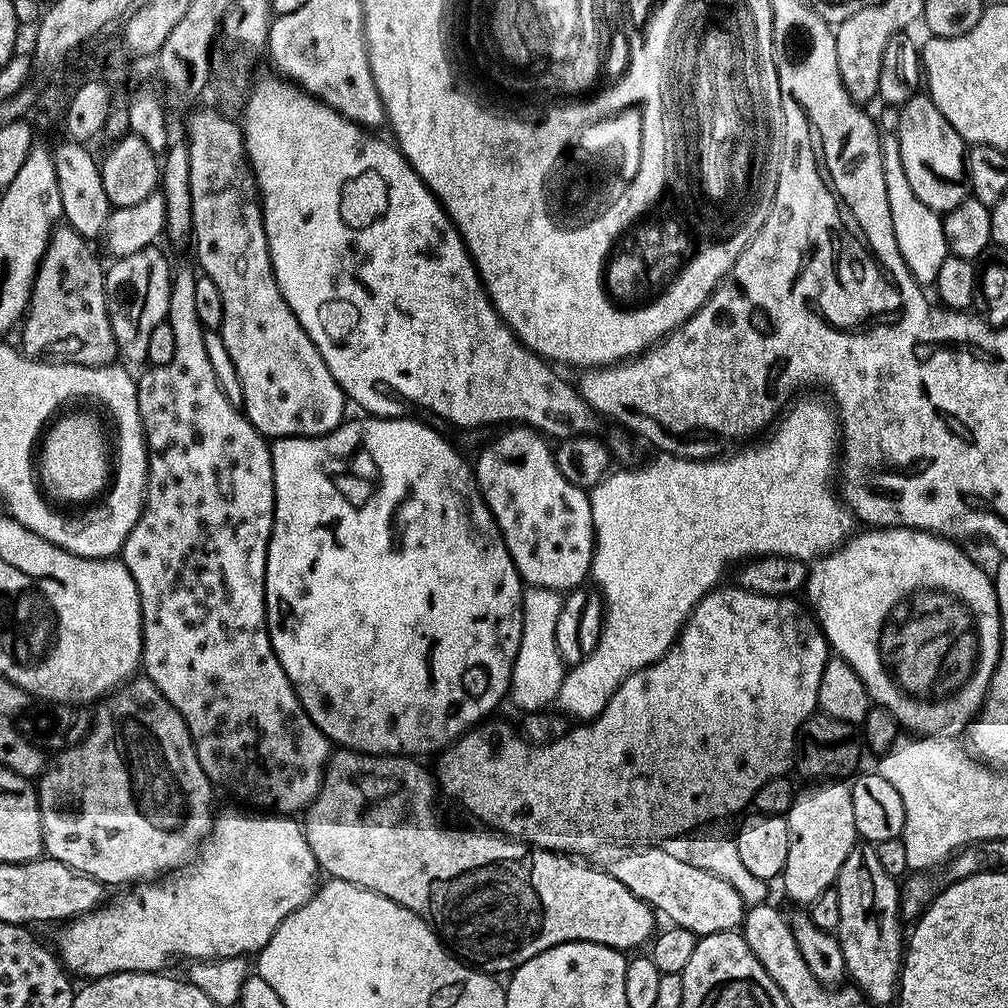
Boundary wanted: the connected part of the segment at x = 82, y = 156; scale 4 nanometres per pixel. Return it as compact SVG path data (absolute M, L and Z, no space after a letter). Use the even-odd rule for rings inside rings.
M64 138L60 145L55 145L52 157L54 168L58 174L58 194L62 194L63 219L67 227L72 228L79 236L92 242L103 237L104 224L108 221L110 203L106 190L103 189L101 165L97 157L92 157L91 147L85 146L81 141Z

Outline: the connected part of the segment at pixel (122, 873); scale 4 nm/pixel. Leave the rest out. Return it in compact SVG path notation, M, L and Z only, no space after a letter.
M133 678L127 684L116 689L115 692L103 697L99 701L96 716L91 721L88 737L73 748L64 748L56 761L45 767L38 780L38 795L40 798L40 813L42 814L42 842L44 851L49 857L82 874L90 874L105 886L124 884L120 886L135 886L141 882L152 882L165 874L171 874L187 865L199 853L203 843L212 832L214 811L212 812L212 792L214 785L208 775L202 770L198 762L198 754L192 745L192 735L188 732L186 722L170 706L170 702L154 686L154 682L147 678Z

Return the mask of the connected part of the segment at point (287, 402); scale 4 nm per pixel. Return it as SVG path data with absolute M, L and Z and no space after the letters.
M200 108L188 120L186 139L188 141L188 157L190 158L190 206L192 207L192 240L194 245L196 244L196 260L200 263L199 271L208 276L210 282L214 282L214 286L218 286L218 294L222 294L224 320L220 323L218 331L222 342L226 342L226 350L230 350L230 359L234 362L234 370L238 370L238 382L242 386L242 394L244 395L242 405L244 415L259 430L260 435L265 438L324 436L328 432L333 432L346 419L346 413L344 413L346 397L338 386L334 374L330 374L330 366L326 366L322 354L318 354L318 346L314 346L310 334L306 334L306 330L298 322L294 310L290 310L286 298L282 298L280 287L274 278L274 270L270 262L270 250L266 242L266 230L264 229L264 209L256 186L256 178L244 149L244 134L241 127L237 123L236 125L231 124L222 113L215 112L212 108Z

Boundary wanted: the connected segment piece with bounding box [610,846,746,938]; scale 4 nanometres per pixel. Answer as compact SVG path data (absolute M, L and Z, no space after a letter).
M632 846L610 865L610 871L630 894L642 898L661 917L677 928L685 928L698 938L715 932L739 929L744 922L746 905L742 894L722 878L694 866L683 855L675 856L660 846Z

